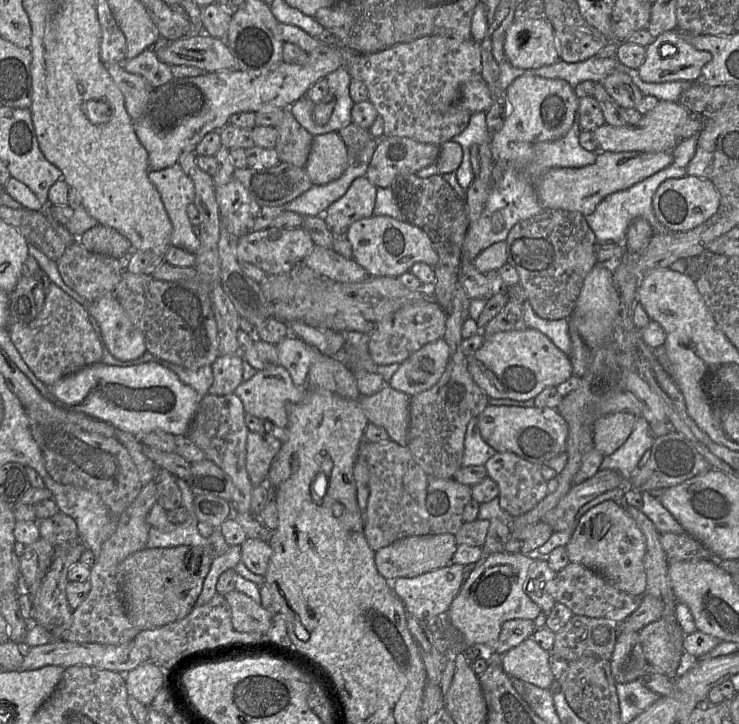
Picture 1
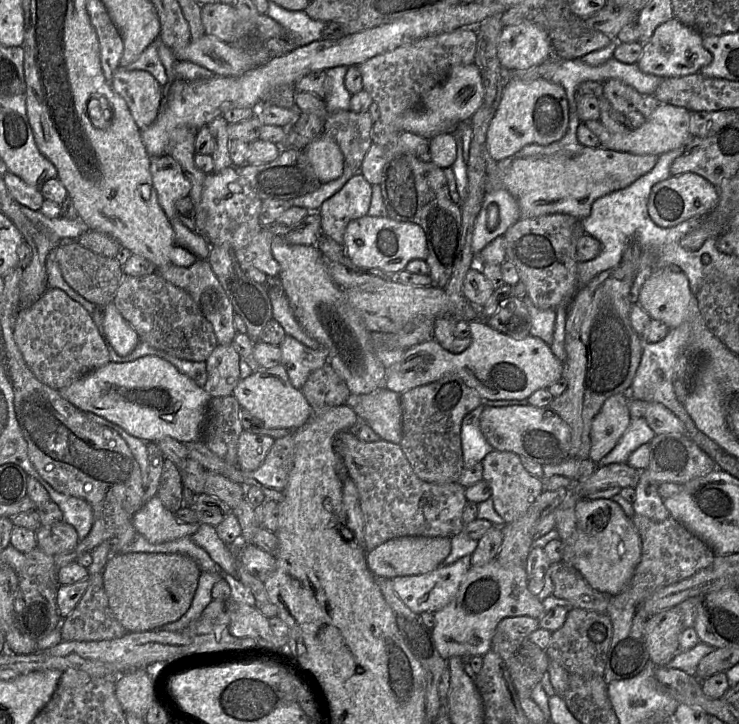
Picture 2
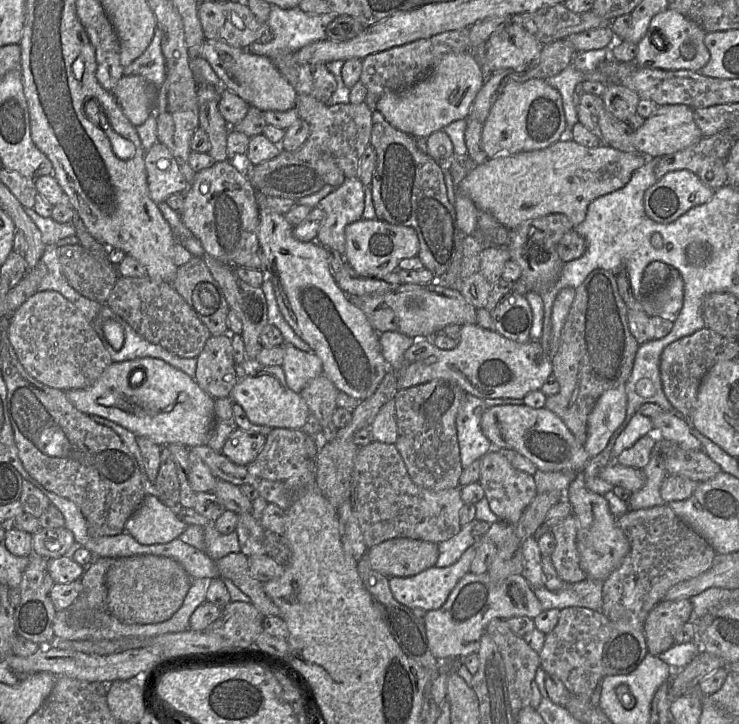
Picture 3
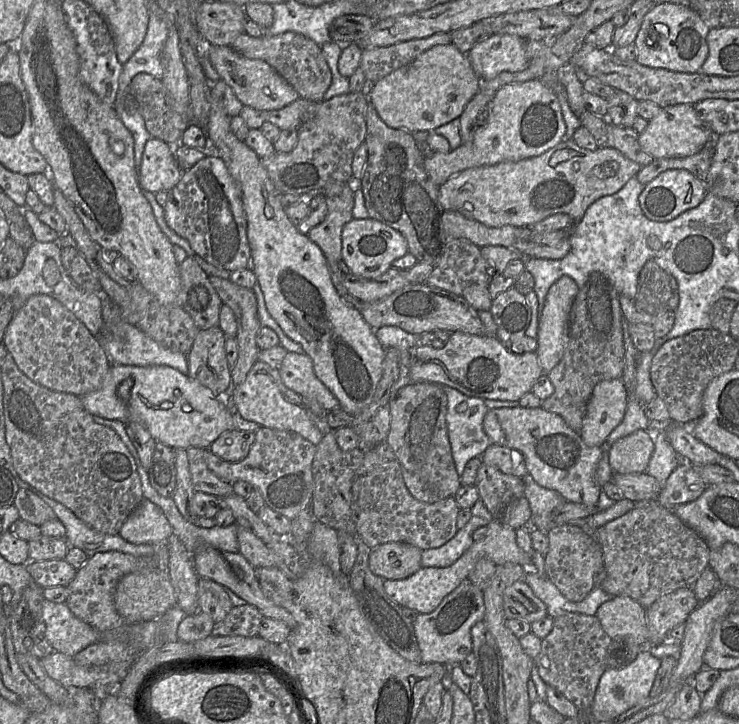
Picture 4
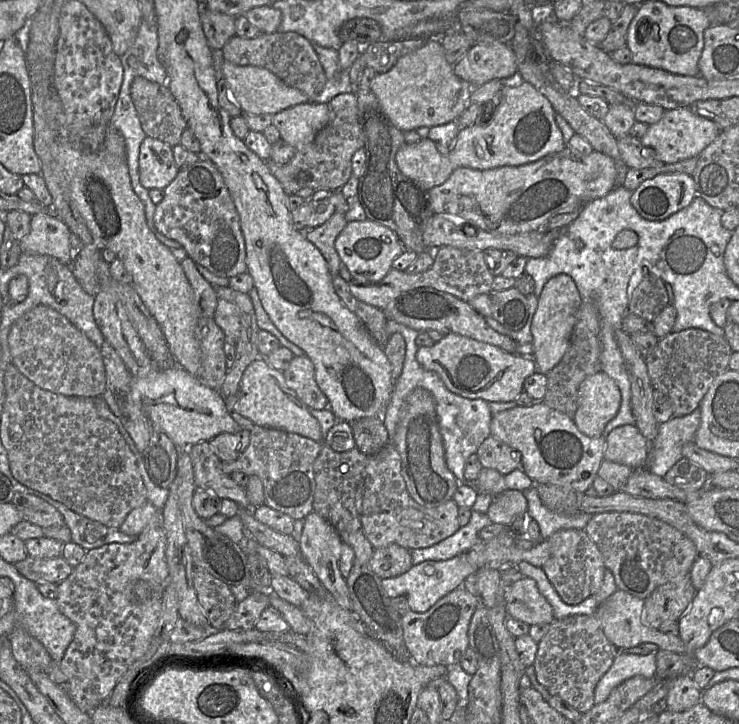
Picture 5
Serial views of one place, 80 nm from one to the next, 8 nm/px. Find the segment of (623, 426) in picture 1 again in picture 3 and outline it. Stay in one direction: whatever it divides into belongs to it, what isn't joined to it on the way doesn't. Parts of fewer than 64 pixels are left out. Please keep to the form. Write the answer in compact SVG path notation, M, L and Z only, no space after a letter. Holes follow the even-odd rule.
M625 384L605 391L588 417L587 440L583 445L589 456L602 452L614 432L622 425L627 411Z

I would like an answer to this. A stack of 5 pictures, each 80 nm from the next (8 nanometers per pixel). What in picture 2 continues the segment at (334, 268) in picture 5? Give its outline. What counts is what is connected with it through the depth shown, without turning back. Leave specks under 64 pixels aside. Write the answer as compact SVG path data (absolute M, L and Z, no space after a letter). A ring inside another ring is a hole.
M360 173L348 180L343 188L325 200L319 212L323 233L338 244L344 244L344 233L349 222L367 216L372 197L372 185Z

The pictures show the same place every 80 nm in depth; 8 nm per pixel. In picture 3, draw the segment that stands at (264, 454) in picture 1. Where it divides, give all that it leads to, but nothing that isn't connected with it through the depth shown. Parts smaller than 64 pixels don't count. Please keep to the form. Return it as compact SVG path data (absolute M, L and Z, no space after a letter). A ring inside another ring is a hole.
M237 428L225 442L222 454L237 465L253 462L263 449L266 436Z

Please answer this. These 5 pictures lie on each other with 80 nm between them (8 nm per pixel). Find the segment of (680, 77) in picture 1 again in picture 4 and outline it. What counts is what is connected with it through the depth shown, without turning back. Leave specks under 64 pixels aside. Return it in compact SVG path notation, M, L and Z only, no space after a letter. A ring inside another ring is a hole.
M659 2L644 16L634 41L636 61L651 68L674 72L697 73L708 57L706 41L710 28L701 17L685 4Z

